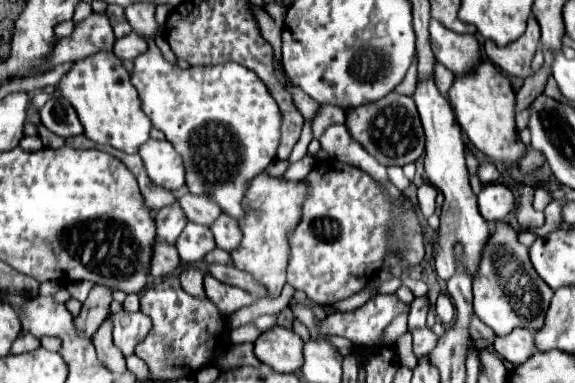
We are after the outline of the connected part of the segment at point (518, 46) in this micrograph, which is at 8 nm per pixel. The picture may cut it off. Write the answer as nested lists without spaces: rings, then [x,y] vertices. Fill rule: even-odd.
[[[531,16],[527,30],[521,38],[517,38],[515,42],[511,42],[509,46],[503,46],[503,48],[499,48],[491,40],[487,40],[485,54],[495,66],[499,66],[509,76],[529,78],[535,74],[531,70],[531,60],[537,50],[537,42],[539,42],[539,24],[537,24],[535,16]]]

